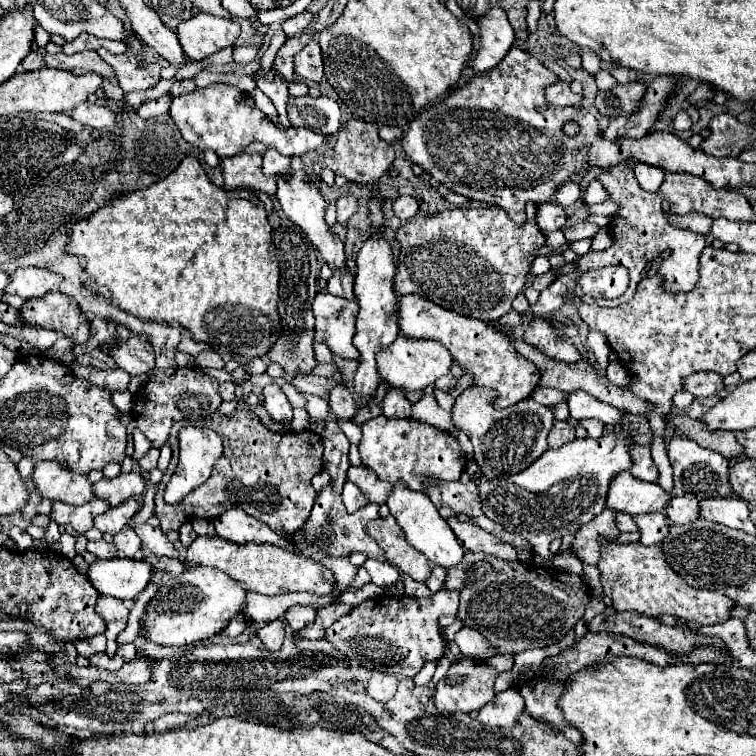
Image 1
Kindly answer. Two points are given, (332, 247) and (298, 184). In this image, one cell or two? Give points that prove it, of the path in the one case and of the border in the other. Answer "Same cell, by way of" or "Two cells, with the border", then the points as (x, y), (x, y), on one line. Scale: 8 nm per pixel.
Same cell, by way of (309, 216)

